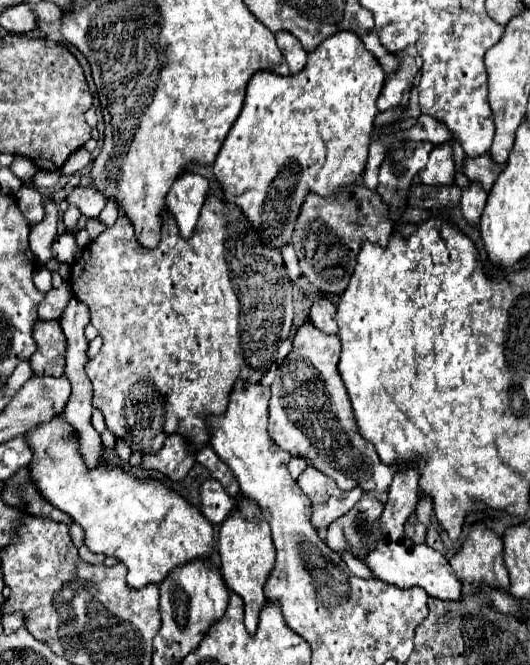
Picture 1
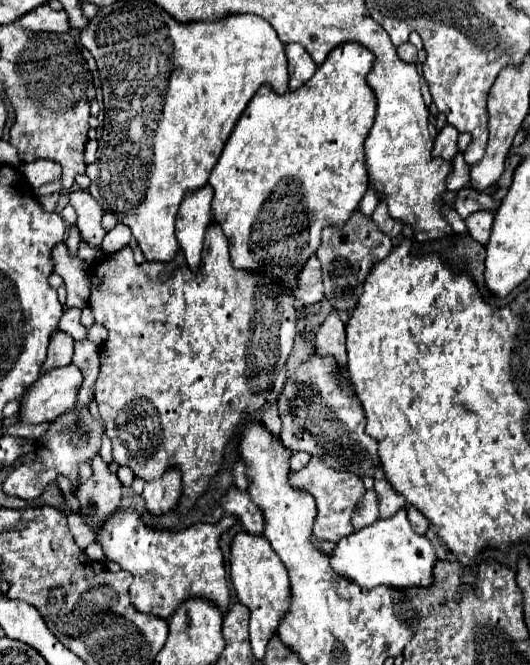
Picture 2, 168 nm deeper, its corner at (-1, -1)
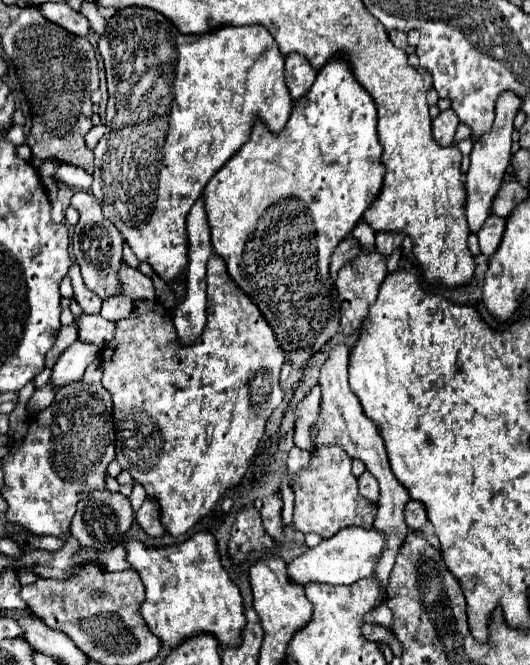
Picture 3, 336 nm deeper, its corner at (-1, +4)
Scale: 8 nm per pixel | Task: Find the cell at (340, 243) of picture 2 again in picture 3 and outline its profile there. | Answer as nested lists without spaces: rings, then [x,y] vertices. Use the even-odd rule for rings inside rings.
[[[360,250],[358,258],[348,262],[338,272],[336,288],[340,290],[340,306],[342,306],[340,322],[342,322],[344,336],[352,336],[362,330],[364,322],[368,320],[368,308],[376,302],[378,290],[380,290],[380,284],[384,282],[384,278],[386,278],[386,260],[380,260],[380,256],[376,256],[376,250],[372,250],[372,252]]]

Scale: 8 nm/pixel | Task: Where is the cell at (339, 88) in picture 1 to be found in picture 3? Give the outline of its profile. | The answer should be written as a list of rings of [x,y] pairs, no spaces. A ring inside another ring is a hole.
[[[334,60],[324,66],[324,72],[318,72],[314,88],[294,106],[284,132],[274,136],[264,124],[256,124],[250,142],[204,188],[202,196],[214,252],[226,262],[236,286],[254,300],[272,326],[288,364],[296,368],[306,368],[312,354],[318,354],[340,330],[340,302],[330,278],[330,256],[380,194],[384,180],[384,166],[378,160],[380,152],[372,96],[356,84],[348,64]],[[286,200],[296,200],[296,208],[272,208]]]

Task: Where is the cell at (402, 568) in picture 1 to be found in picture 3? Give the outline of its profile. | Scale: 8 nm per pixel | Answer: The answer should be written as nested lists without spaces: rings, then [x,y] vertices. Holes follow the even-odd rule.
[[[342,528],[332,538],[322,540],[318,546],[308,548],[304,554],[296,556],[288,562],[288,580],[294,584],[354,584],[362,578],[370,578],[376,562],[380,560],[380,552],[384,546],[384,534],[374,532],[374,528]]]

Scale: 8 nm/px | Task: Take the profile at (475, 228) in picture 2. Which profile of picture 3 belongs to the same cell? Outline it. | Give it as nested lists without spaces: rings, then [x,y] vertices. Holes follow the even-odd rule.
[[[490,216],[488,218],[488,224],[478,232],[480,252],[484,256],[490,258],[498,250],[500,240],[504,236],[504,228],[506,228],[506,218],[500,218],[500,216]]]

